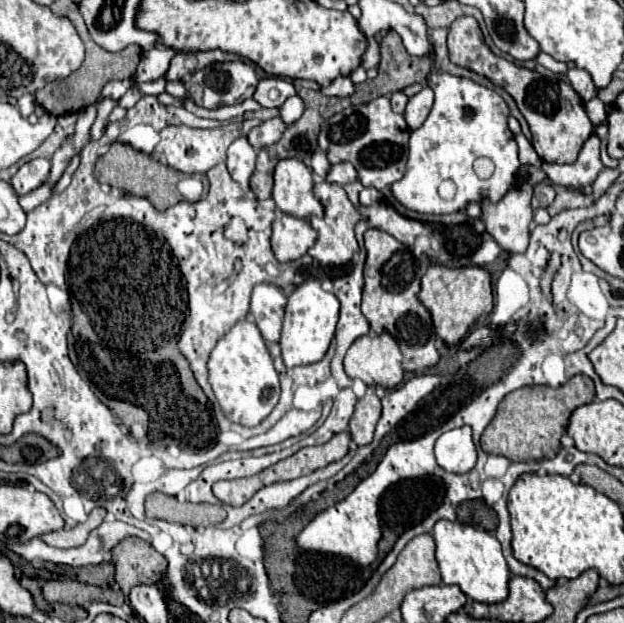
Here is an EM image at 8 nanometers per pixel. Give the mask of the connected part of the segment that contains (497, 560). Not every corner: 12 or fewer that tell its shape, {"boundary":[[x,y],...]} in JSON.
{"boundary":[[438,520],[444,584],[484,604],[506,600],[510,570],[496,536]]}

